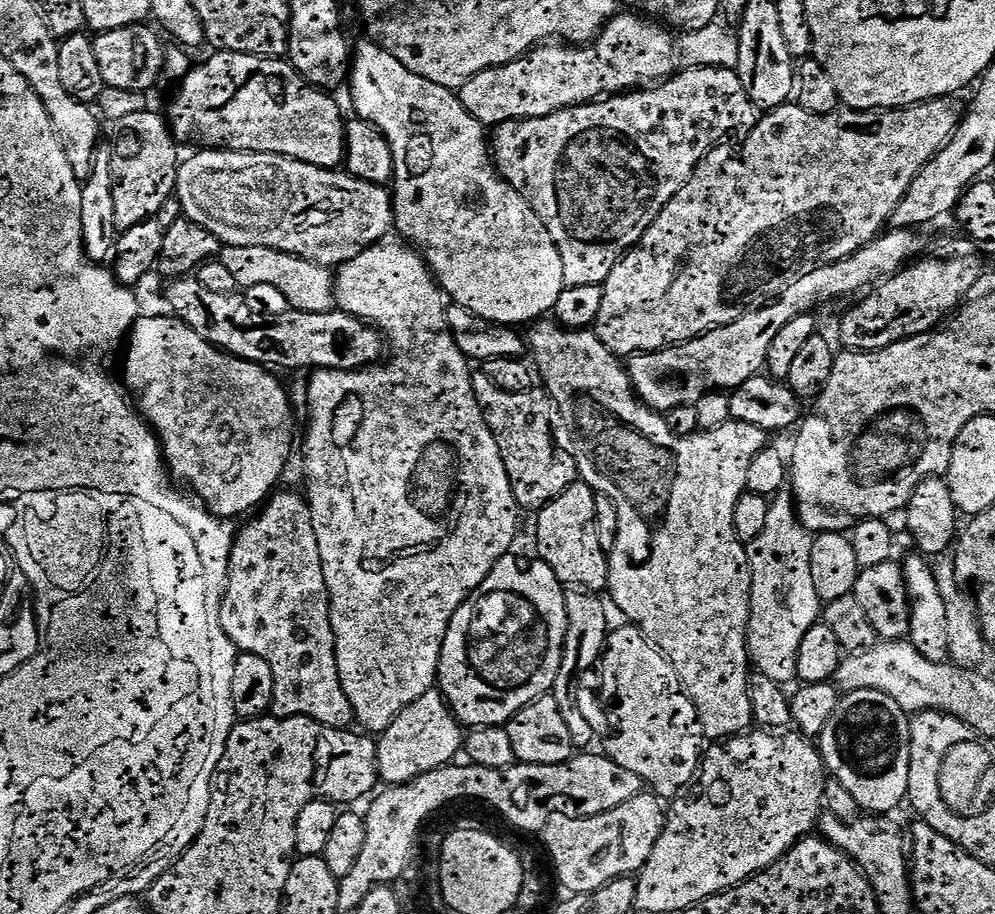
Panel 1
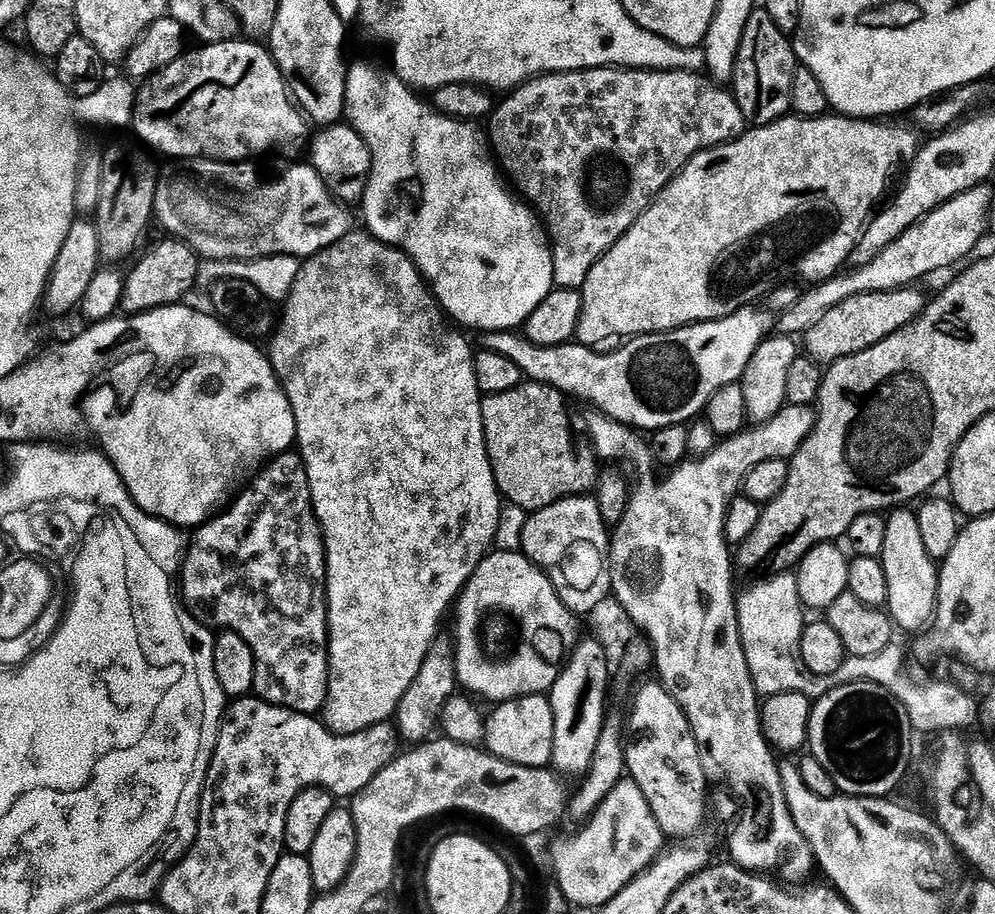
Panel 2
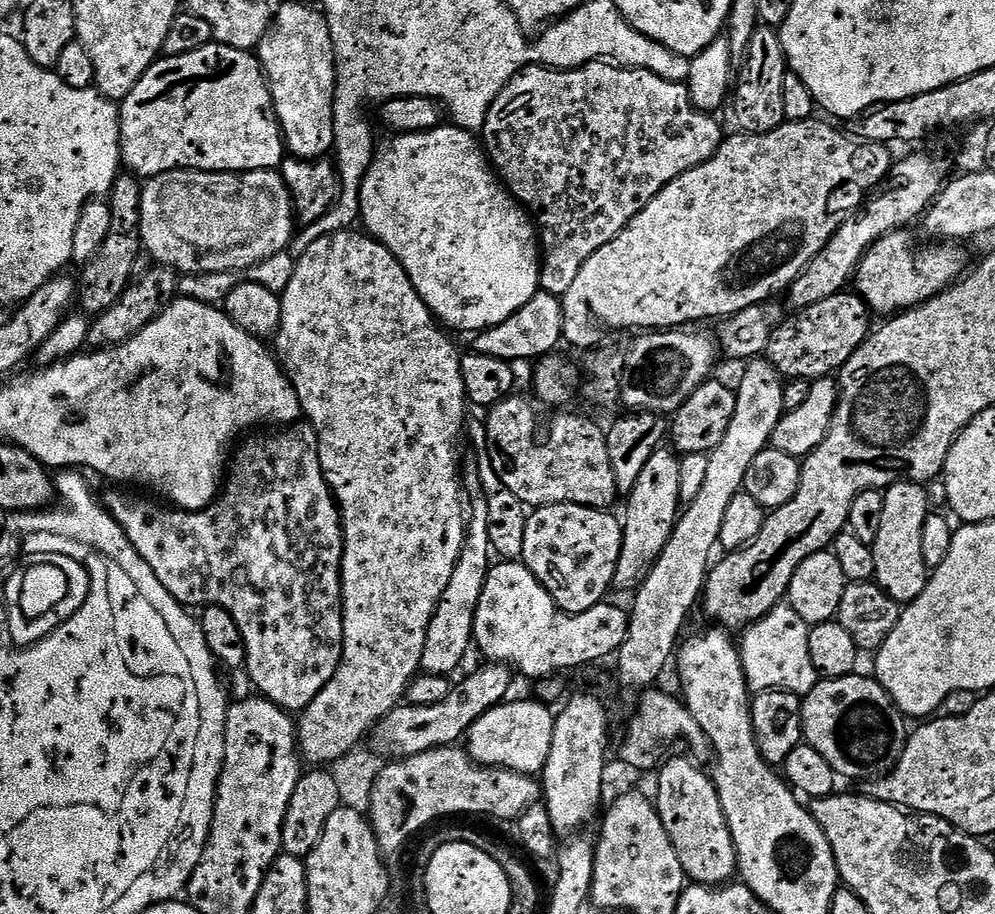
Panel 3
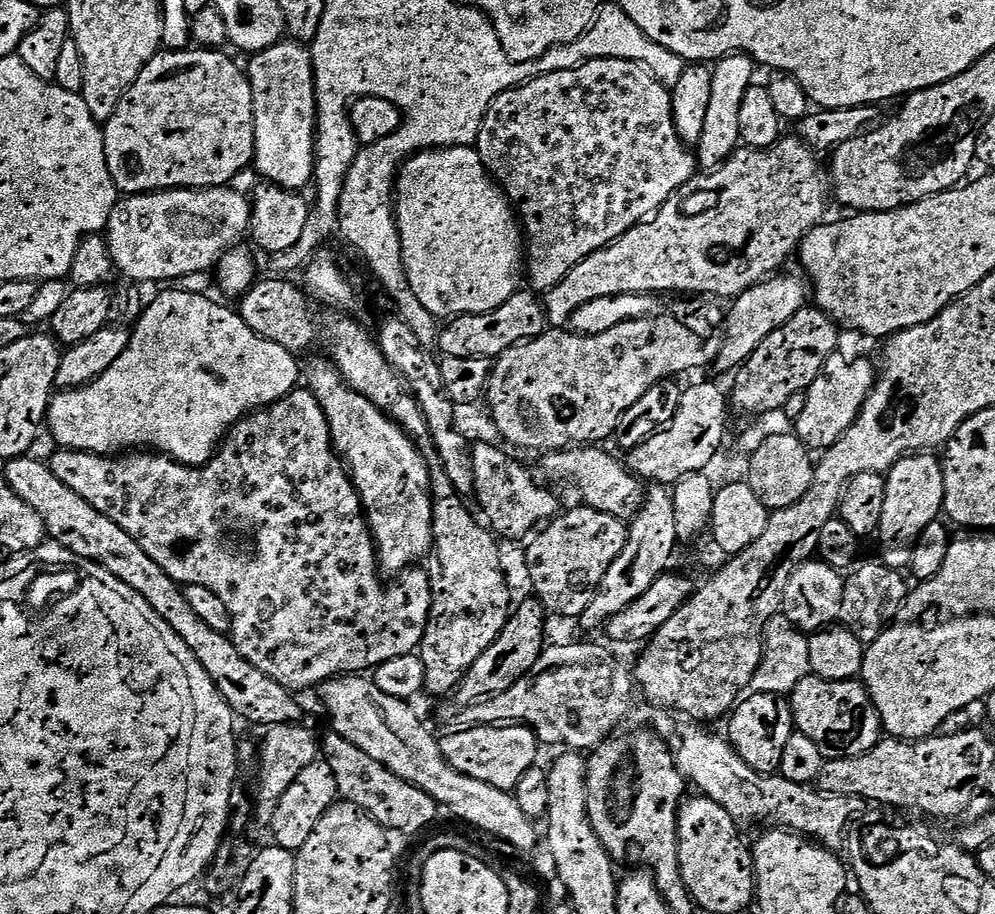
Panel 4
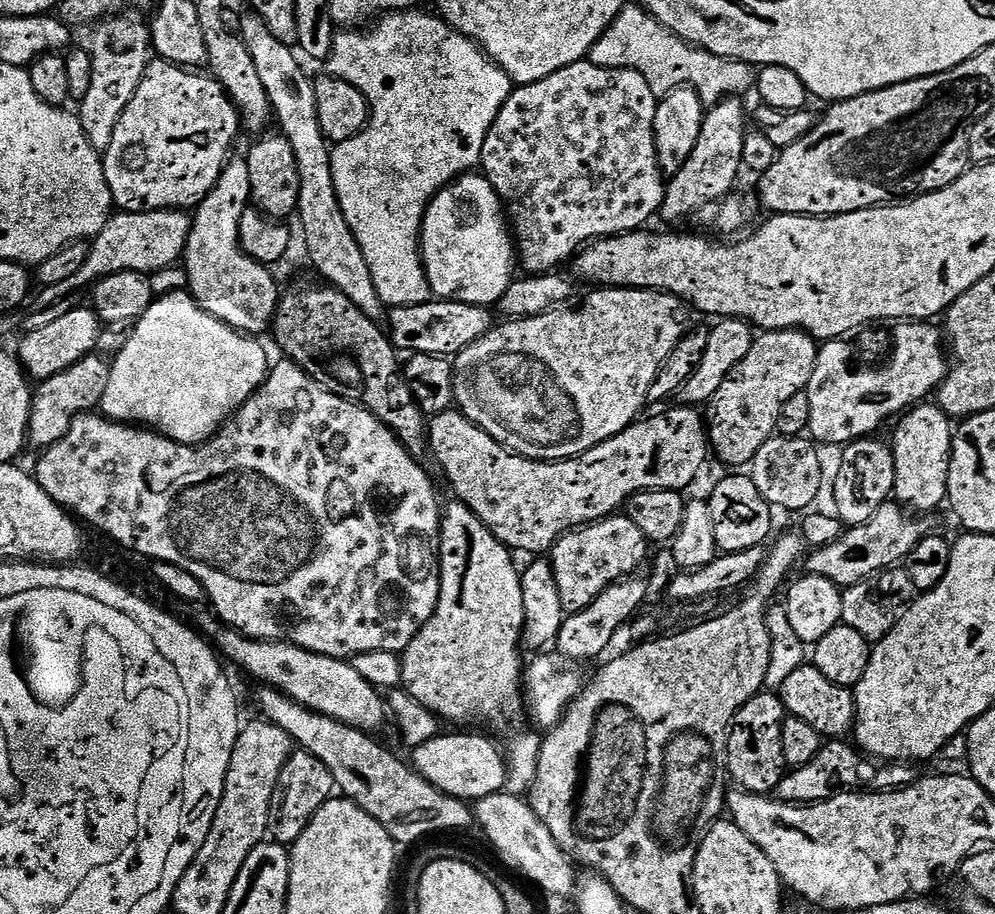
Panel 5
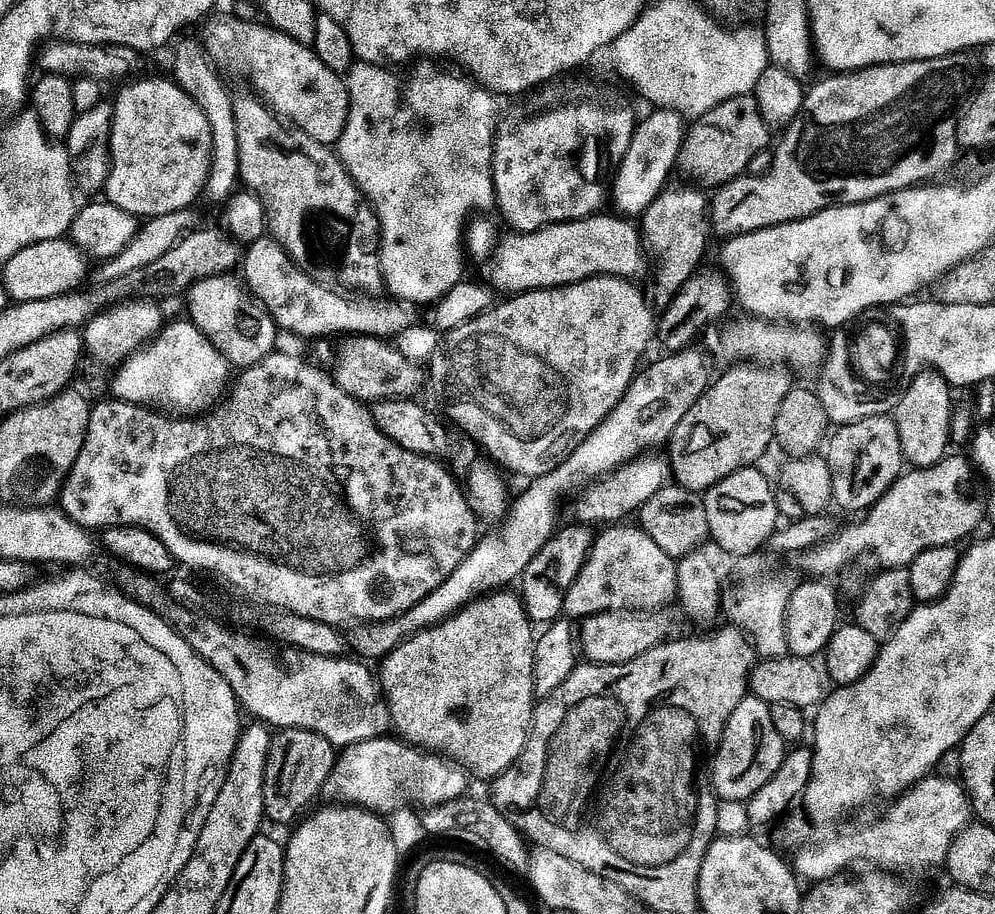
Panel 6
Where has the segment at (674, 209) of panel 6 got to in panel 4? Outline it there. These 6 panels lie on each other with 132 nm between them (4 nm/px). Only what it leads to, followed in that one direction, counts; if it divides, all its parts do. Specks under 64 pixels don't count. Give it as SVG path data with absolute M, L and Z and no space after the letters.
M737 54L723 56L715 61L710 82L710 102L706 109L706 122L702 125L702 138L694 151L699 167L704 170L721 168L728 159L741 147L742 134L742 100L746 98L746 90L750 90L757 79L758 65L751 56Z

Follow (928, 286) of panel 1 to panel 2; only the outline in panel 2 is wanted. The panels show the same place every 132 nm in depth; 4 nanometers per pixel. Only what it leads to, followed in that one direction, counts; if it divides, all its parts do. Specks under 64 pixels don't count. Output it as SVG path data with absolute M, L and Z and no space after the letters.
M919 287L895 288L889 292L871 292L858 294L854 298L846 298L846 302L834 306L815 326L803 333L802 344L806 347L807 355L821 365L827 366L846 358L850 354L858 354L886 338L890 334L900 332L902 326L914 322L924 312L926 296L919 292Z

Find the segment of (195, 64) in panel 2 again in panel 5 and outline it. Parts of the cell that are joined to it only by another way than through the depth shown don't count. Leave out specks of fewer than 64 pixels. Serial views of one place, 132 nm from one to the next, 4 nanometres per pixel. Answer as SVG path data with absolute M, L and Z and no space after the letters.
M156 58L144 71L142 82L135 85L130 106L126 106L122 118L118 118L114 138L110 138L110 146L102 153L112 203L119 211L192 210L218 182L224 165L233 155L232 143L236 135L241 135L242 125L240 115L223 86L211 75L200 75L204 74Z

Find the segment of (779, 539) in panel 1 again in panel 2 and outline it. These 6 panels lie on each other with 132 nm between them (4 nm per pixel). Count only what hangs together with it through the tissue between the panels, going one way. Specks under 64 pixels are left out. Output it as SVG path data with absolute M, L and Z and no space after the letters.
M780 574L784 576L772 576L769 580L760 580L757 584L752 584L748 589L739 593L736 602L736 613L738 614L738 626L740 627L740 641L742 650L746 654L746 666L750 670L750 678L754 682L757 693L761 697L767 698L774 694L786 694L787 692L797 692L807 696L809 700L815 702L824 697L824 688L834 690L832 684L828 684L827 676L819 676L810 670L802 662L802 634L806 623L806 609L800 602L798 594L798 582L795 575Z

